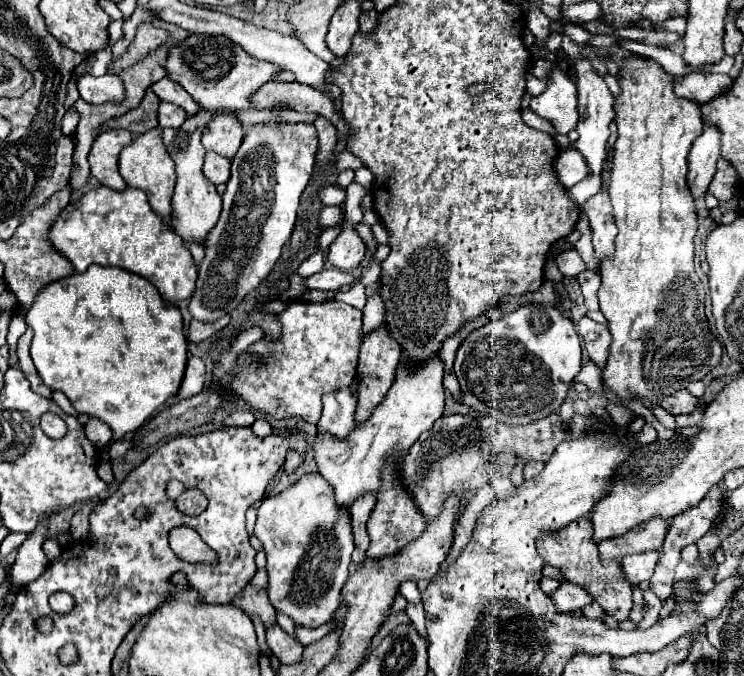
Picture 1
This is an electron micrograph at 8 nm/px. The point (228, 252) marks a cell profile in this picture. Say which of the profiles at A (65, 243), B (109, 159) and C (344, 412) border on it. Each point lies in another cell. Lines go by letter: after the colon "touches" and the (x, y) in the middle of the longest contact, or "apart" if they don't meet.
A: touches (195, 284)
B: apart
C: apart

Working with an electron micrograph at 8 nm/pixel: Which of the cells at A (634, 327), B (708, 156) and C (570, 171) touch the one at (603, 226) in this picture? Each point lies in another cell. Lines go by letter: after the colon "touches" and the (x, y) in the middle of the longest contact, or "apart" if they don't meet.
A: touches (614, 223)
B: apart
C: apart

